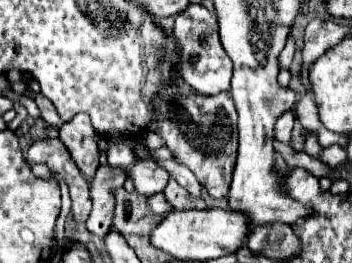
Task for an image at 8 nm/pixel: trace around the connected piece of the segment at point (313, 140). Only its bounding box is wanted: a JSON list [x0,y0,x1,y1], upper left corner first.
[304,135,322,159]

